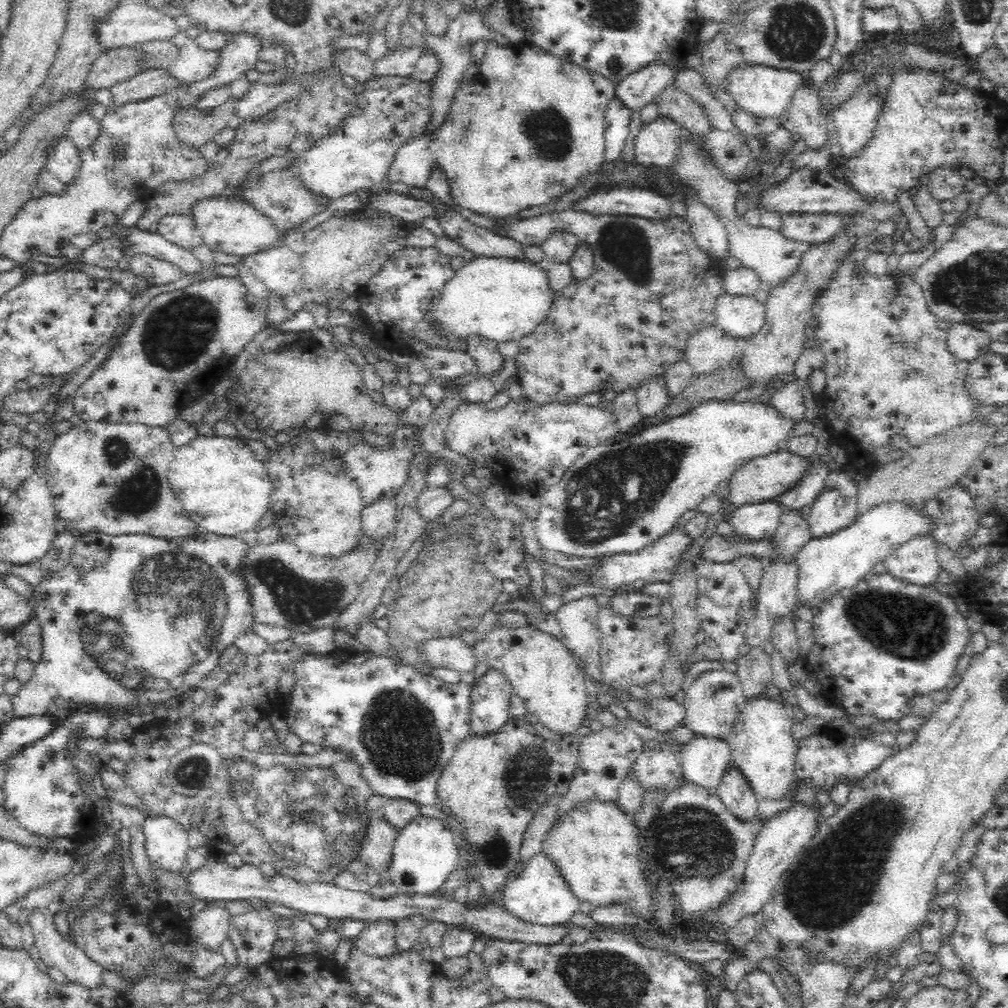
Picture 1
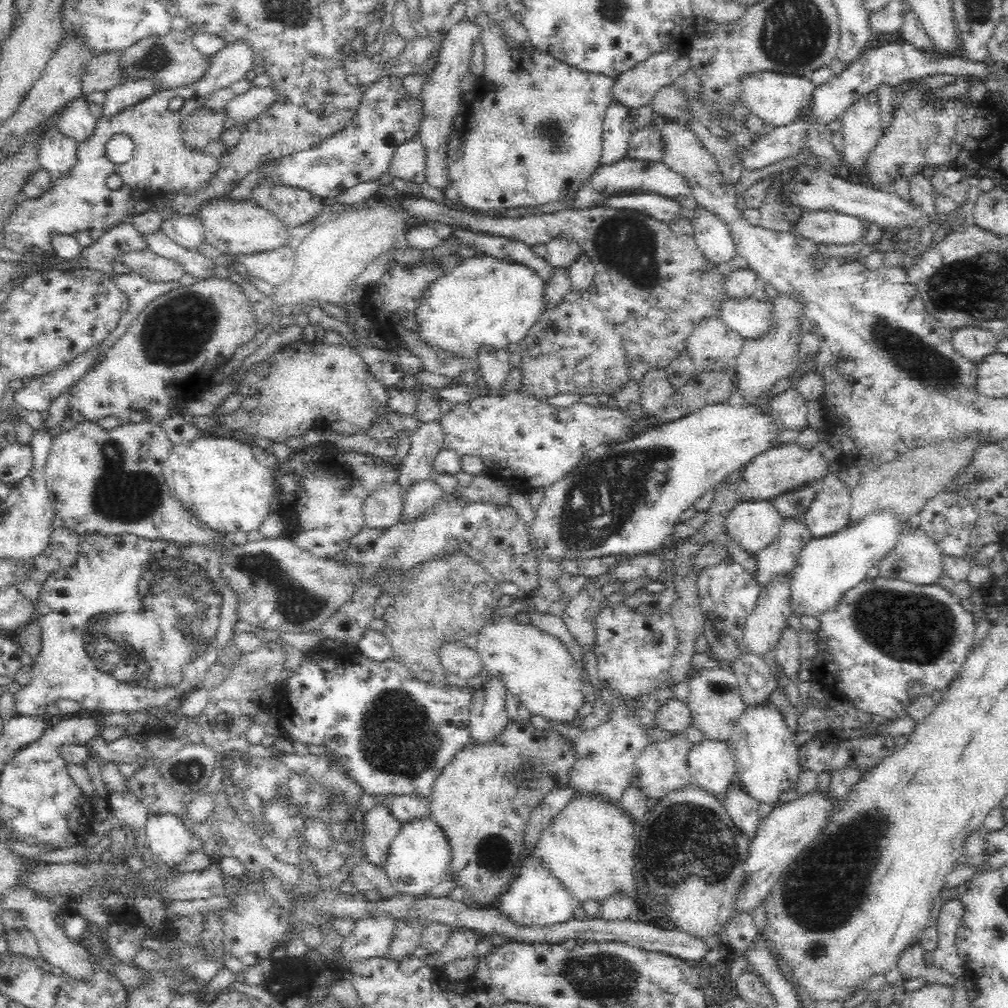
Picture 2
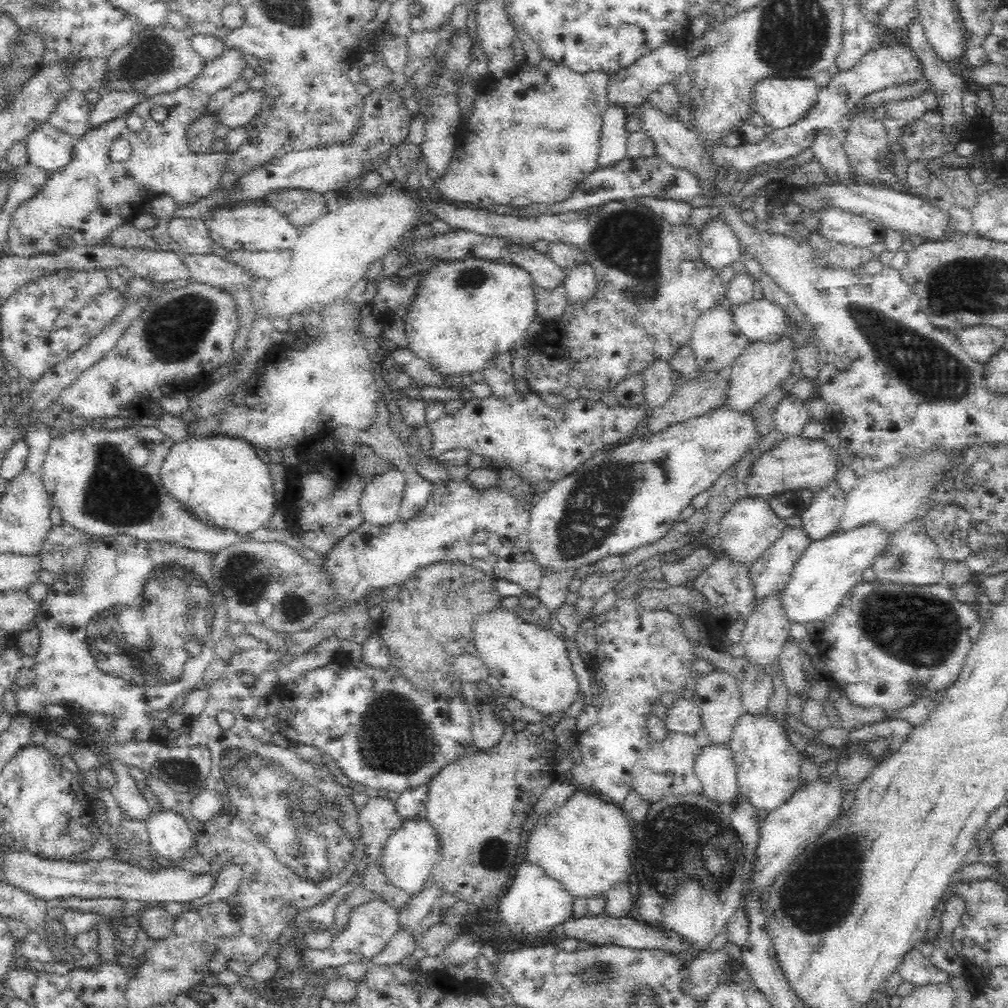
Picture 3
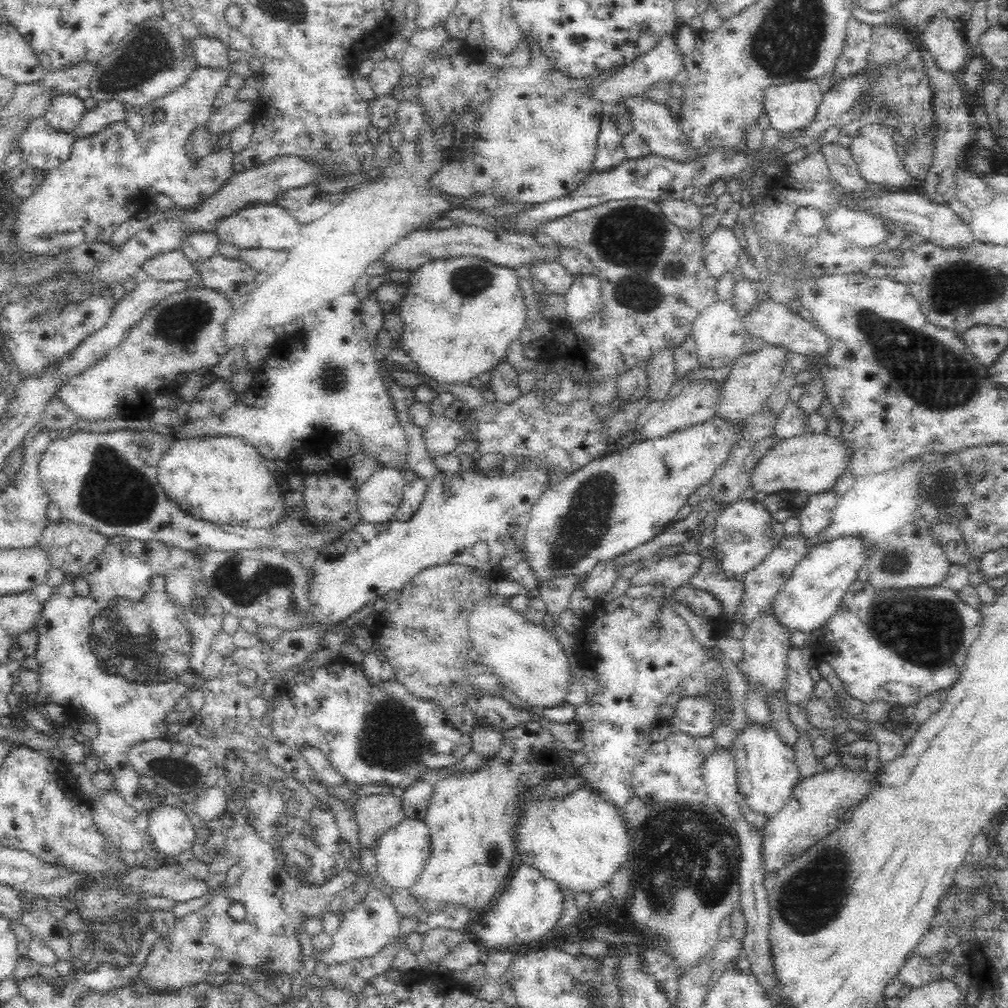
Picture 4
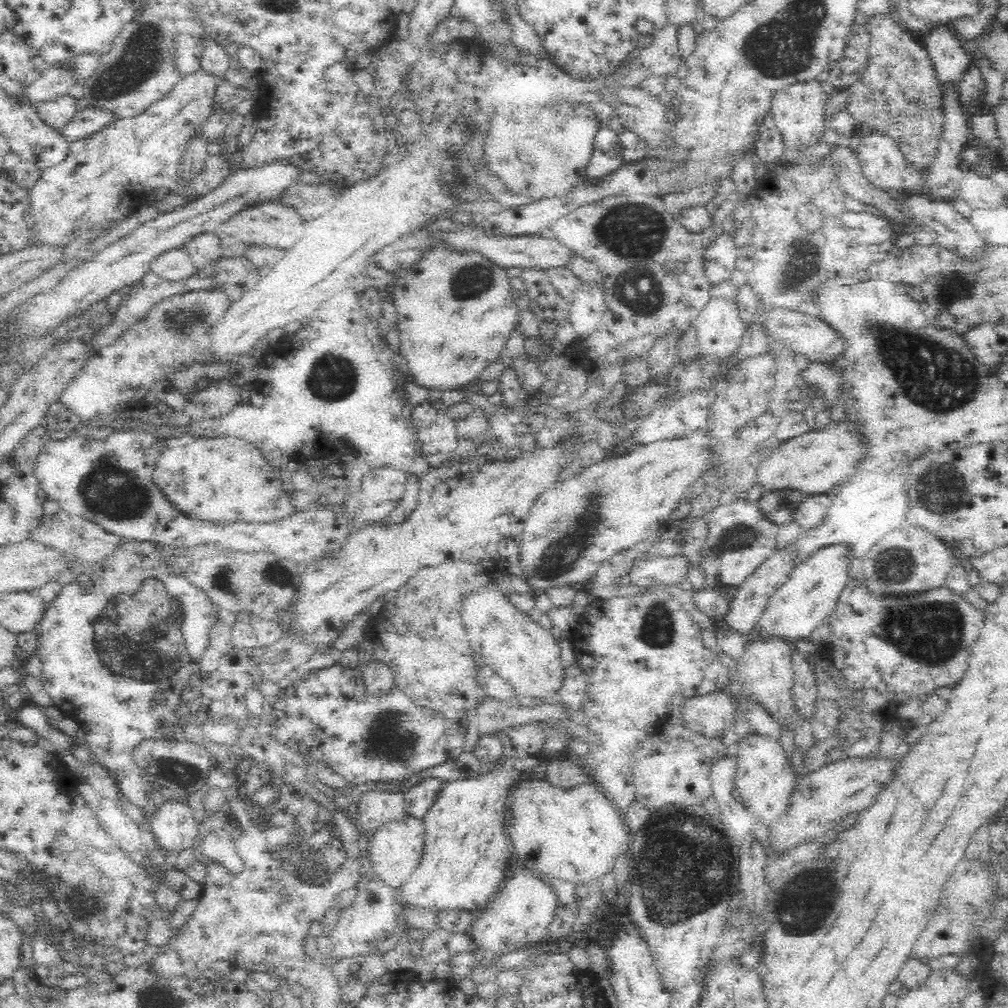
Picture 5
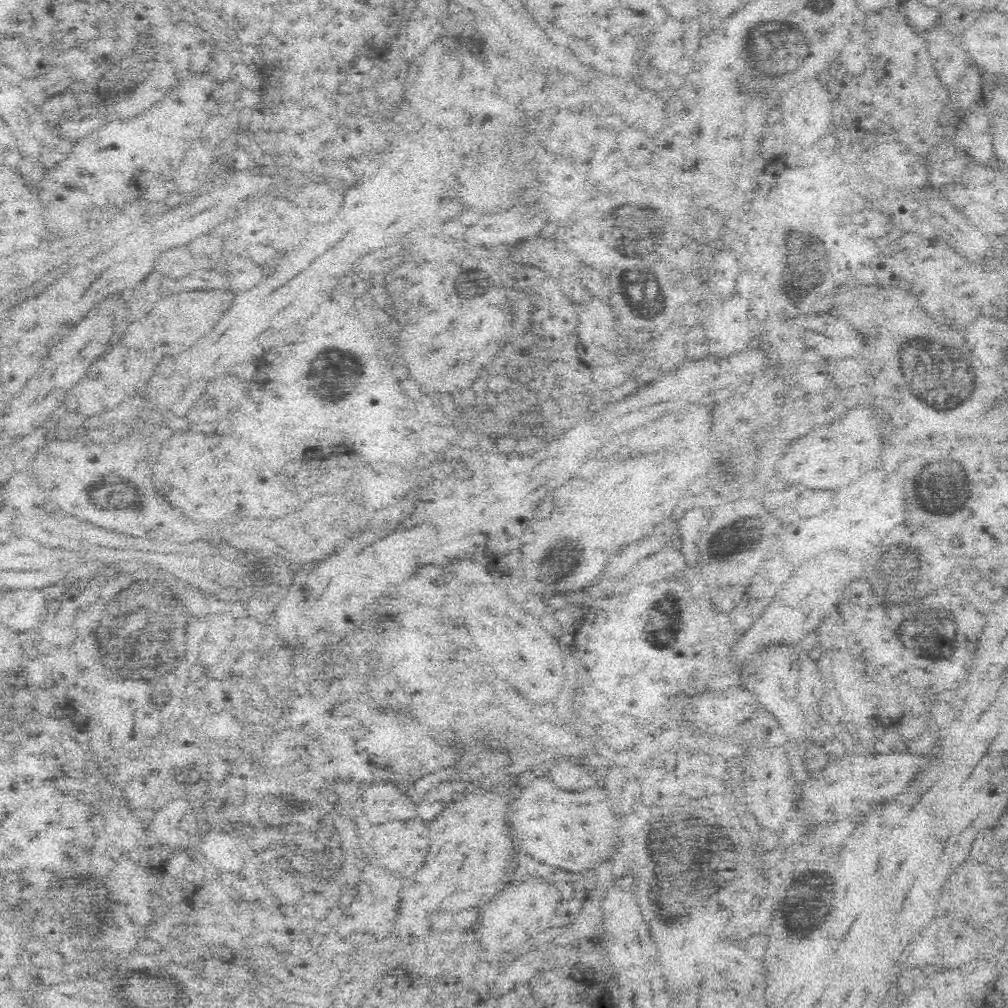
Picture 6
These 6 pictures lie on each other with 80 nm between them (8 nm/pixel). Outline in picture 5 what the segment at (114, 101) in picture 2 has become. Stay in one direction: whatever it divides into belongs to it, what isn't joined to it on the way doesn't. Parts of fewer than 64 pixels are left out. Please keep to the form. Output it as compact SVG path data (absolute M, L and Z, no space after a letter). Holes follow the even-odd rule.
M81 105L78 107L76 114L64 124L58 133L60 133L68 143L86 138L94 132L99 132L114 121L112 115L98 111L96 108Z

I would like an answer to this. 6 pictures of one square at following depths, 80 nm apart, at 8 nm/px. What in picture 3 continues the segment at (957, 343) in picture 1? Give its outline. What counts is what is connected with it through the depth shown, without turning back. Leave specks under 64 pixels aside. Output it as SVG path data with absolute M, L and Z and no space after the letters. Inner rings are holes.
M970 325L957 332L962 348L977 363L988 362L1004 348L1006 333L990 325Z

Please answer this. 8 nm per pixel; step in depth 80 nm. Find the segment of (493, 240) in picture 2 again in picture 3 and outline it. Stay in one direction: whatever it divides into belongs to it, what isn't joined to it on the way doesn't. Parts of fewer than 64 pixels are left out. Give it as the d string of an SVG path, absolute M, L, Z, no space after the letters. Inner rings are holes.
M510 246L510 265L524 269L536 287L554 290L564 285L566 270L559 268L544 252L525 246Z

